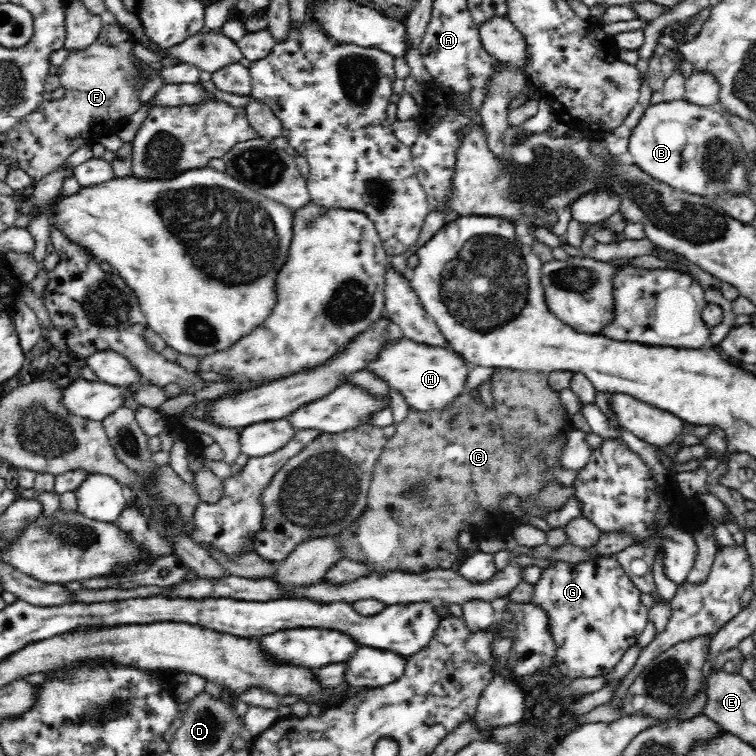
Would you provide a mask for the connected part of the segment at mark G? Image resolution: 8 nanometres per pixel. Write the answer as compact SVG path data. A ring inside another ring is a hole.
M616 555L611 559L594 559L578 564L555 561L551 567L544 568L544 576L534 584L534 597L531 602L538 603L548 613L548 625L557 644L555 664L568 680L587 676L608 674L621 660L622 655L638 642L638 635L646 626L648 607L640 603L642 592L634 586L624 572Z

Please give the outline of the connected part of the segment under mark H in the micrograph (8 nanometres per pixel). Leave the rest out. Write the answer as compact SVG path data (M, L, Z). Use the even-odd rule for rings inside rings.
M408 338L389 341L380 358L368 369L396 388L411 407L420 412L444 411L465 394L471 365L451 347L419 343Z

